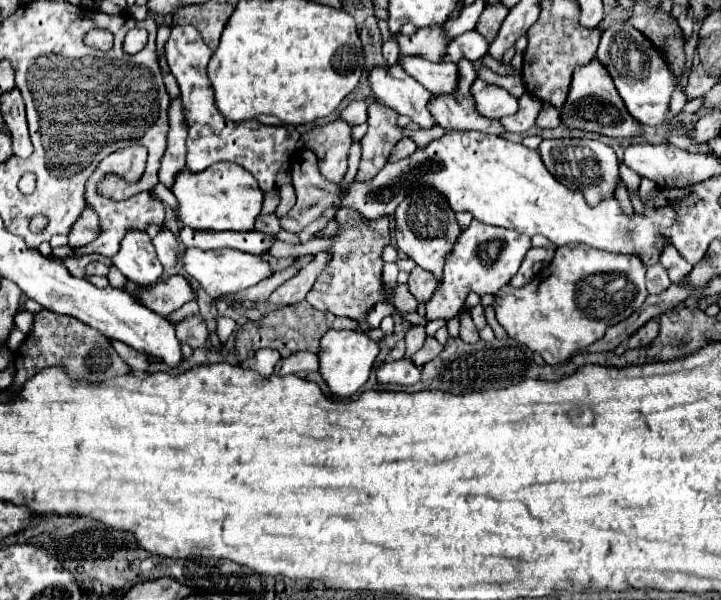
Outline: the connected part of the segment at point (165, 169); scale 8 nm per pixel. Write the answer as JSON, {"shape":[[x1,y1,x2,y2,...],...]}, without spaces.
{"shape":[[179,98,171,100,169,108,169,138,167,138,167,152,161,158,161,168,159,168,159,180,171,188,177,174,185,166,185,138,187,138,187,128,183,124,183,114,181,114,181,102]]}

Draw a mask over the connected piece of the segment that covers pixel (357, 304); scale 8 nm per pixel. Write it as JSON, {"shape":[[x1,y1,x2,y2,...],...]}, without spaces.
{"shape":[[341,208,335,216,341,226,339,234,333,236,333,246,329,248,331,260,325,264,321,274,317,276,315,286,307,294,307,302,317,310,331,312,337,316,347,316,359,322,359,330,369,330,367,312,371,310,371,302,383,302,385,286,383,286,383,260,381,250,391,242,389,234,389,218,381,216,377,220,367,220,353,208]]}

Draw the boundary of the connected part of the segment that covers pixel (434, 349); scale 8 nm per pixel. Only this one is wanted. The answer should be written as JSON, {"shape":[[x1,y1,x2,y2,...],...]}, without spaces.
{"shape":[[427,336,427,340,425,340,423,348,421,348,421,350,419,350,411,360,413,360,417,366,423,366,423,364,431,362,433,358,437,358,441,350,443,350,443,346,441,346,433,336]]}

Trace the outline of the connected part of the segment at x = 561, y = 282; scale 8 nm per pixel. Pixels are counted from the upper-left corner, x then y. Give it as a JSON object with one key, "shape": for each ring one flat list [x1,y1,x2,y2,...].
{"shape":[[561,246,557,248,551,264,535,274,527,286,513,288,507,284,499,288,491,306,495,308,499,324,513,340,525,344,533,352,539,352,545,364,555,366,567,362,577,350,587,348,591,342,601,338,609,326,629,318,635,310,641,308,647,296,649,292,645,288,645,264,639,258,605,254,603,250,593,250,589,246]]}

